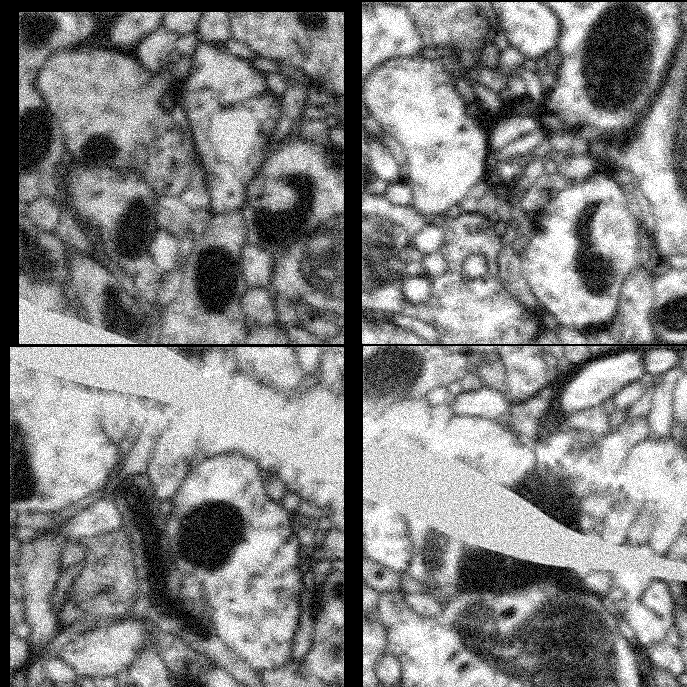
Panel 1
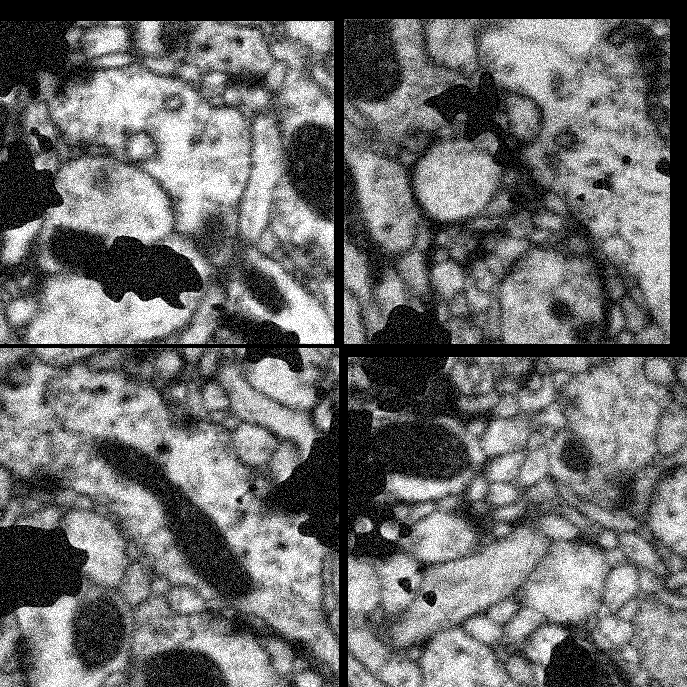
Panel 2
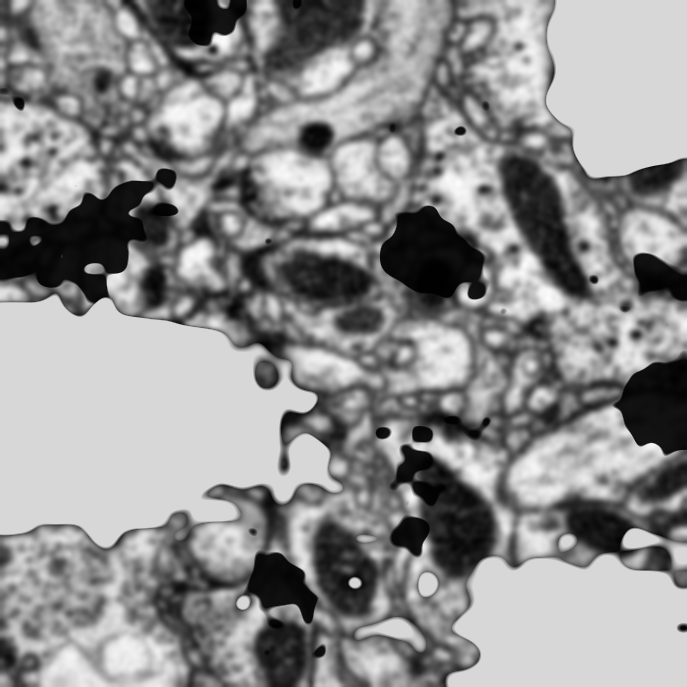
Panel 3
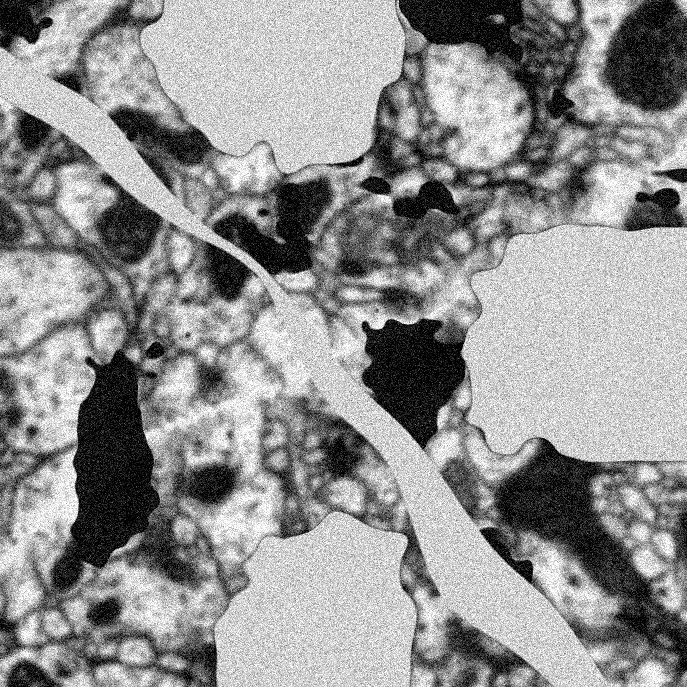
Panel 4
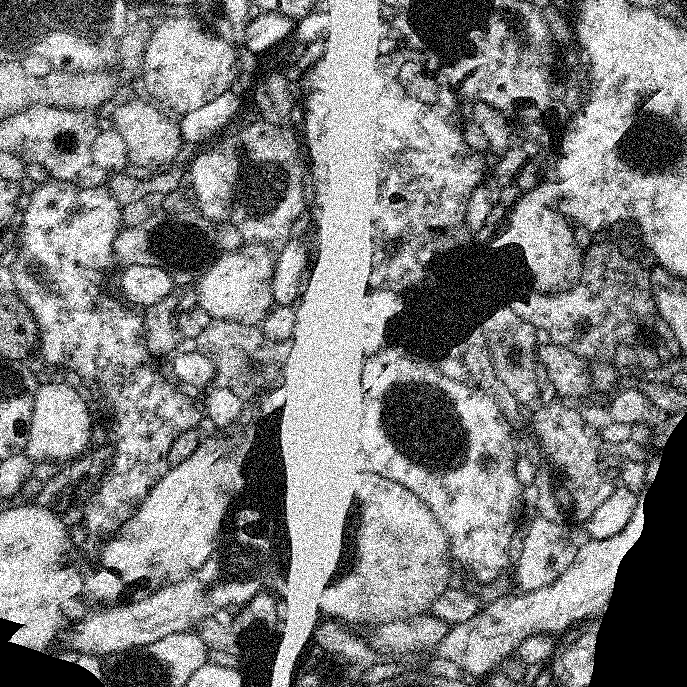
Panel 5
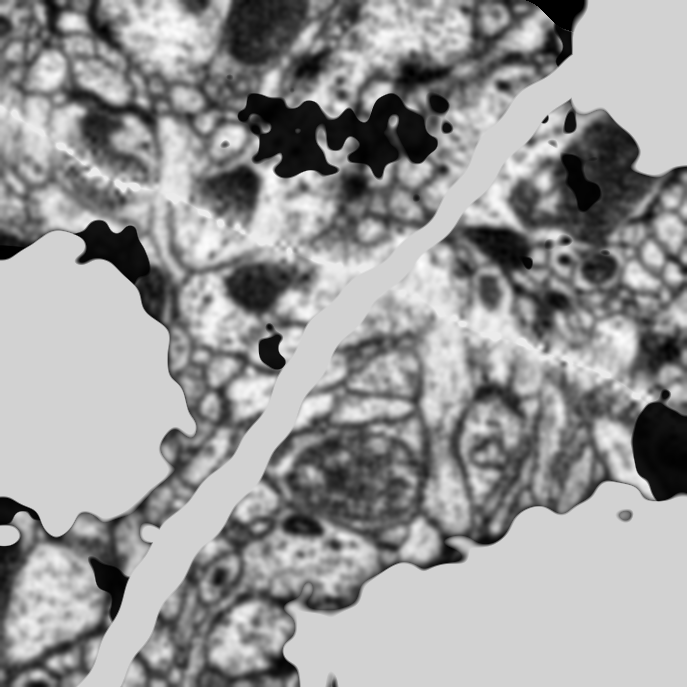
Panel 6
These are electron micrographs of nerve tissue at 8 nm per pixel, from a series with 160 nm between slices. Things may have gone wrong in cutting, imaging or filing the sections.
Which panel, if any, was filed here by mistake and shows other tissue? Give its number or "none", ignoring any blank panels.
none

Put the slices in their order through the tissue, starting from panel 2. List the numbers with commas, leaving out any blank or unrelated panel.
2, 3, 5, 4, 1, 6

